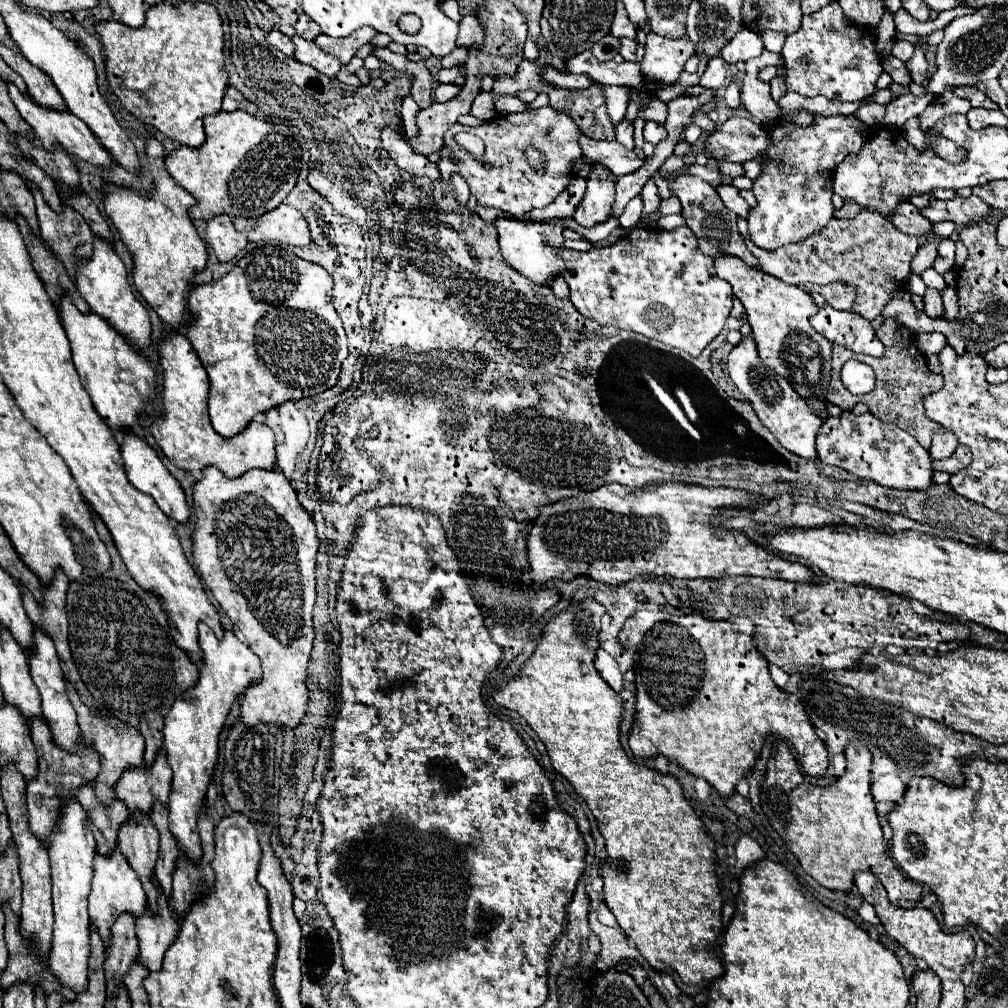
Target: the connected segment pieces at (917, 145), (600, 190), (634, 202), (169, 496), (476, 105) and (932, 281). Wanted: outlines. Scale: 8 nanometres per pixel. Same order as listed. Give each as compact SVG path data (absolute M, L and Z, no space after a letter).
M917 118L915 120L909 120L905 126L903 126L903 136L905 140L911 142L911 146L919 152L925 152L927 150L927 144L925 144L925 134L919 130L919 122Z
M593 164L591 174L587 176L587 190L577 206L573 218L581 226L595 226L609 218L609 208L615 200L615 174L609 172L603 164Z
M635 196L625 206L623 214L619 216L619 226L621 228L633 228L633 226L637 226L639 220L641 220L641 208L643 208L643 200L641 200L641 196Z
M123 432L123 444L121 444L121 456L125 460L127 466L127 476L133 482L133 486L149 496L153 496L153 500L157 502L157 506L175 522L179 524L187 524L189 522L189 506L185 500L185 492L179 486L179 482L169 474L169 470L163 466L163 462L159 460L157 452L145 444L139 436L135 436L133 432Z
M481 92L471 106L471 116L479 120L491 120L491 104L493 104L493 94Z
M927 268L925 272L921 272L921 280L925 282L927 288L935 288L941 292L941 288L945 288L945 280L939 272L935 272L933 268Z

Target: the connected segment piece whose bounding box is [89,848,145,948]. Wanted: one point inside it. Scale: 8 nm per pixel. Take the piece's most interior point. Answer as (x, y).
(115, 890)

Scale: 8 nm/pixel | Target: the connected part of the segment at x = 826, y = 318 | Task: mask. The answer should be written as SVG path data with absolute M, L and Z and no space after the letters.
M811 294L819 306L819 314L811 318L813 328L823 334L829 342L841 344L853 352L869 354L881 358L885 348L875 338L875 330L869 320L861 318L857 312L839 312L831 308L819 294Z

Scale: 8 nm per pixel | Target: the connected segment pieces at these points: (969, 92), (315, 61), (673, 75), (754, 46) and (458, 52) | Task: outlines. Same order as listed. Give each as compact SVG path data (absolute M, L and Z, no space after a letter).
M957 86L953 92L955 92L955 96L959 96L959 98L967 98L973 108L989 108L989 110L997 110L997 108L999 108L993 100L989 100L983 92L979 92L979 90L973 88L973 86Z
M295 36L293 38L295 46L297 46L297 52L295 52L295 60L307 64L307 66L313 66L317 68L319 72L327 74L329 78L335 78L335 74L339 72L339 66L341 66L341 60L323 52L315 42L309 42L309 40L303 40L301 36Z
M649 32L641 70L649 80L661 80L673 84L679 80L685 62L693 54L695 54L695 42L687 34L679 38L667 38Z
M745 28L725 44L725 48L721 50L721 56L727 64L735 64L739 60L747 62L749 58L761 56L761 52L763 52L761 36L757 32L751 32L749 28Z
M456 47L449 55L441 60L444 68L452 68L459 65L462 74L465 74L465 62L468 56L468 50L464 47Z

